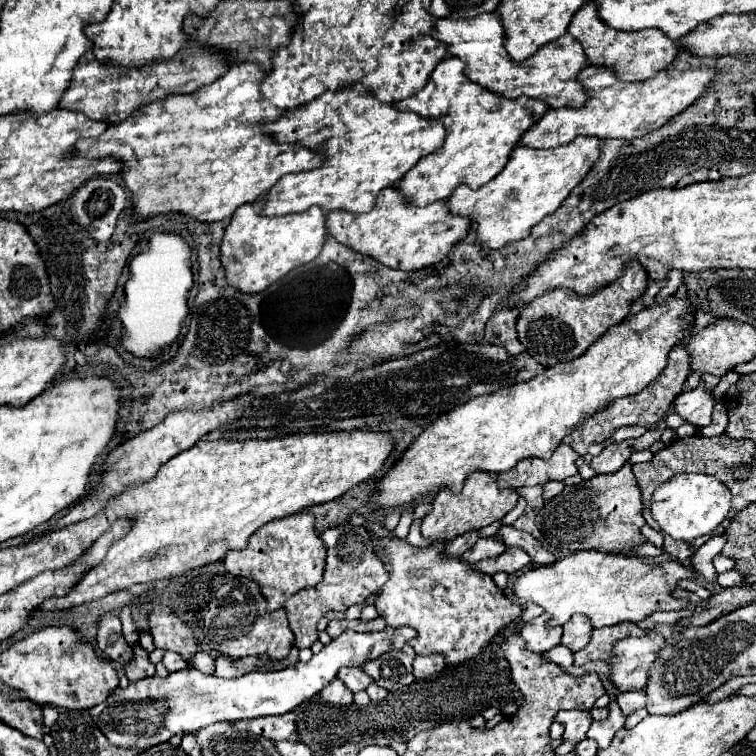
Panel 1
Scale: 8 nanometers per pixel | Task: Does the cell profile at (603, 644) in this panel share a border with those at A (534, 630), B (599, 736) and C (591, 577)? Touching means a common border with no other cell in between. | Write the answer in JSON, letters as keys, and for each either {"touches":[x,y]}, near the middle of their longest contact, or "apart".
{"A":"apart","B":"apart","C":{"touches":[615,623]}}

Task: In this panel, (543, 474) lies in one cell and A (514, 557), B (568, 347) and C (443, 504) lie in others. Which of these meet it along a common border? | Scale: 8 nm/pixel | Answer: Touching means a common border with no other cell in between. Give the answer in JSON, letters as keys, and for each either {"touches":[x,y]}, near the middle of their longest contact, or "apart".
{"A":"apart","B":"apart","C":{"touches":[505,487]}}

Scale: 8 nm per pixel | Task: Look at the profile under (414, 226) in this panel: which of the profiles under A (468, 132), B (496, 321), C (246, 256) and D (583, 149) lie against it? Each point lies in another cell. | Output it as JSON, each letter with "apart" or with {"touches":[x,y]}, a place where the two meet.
{"A":{"touches":[414,202]},"B":"apart","C":{"touches":[325,224]},"D":{"touches":[460,214]}}

